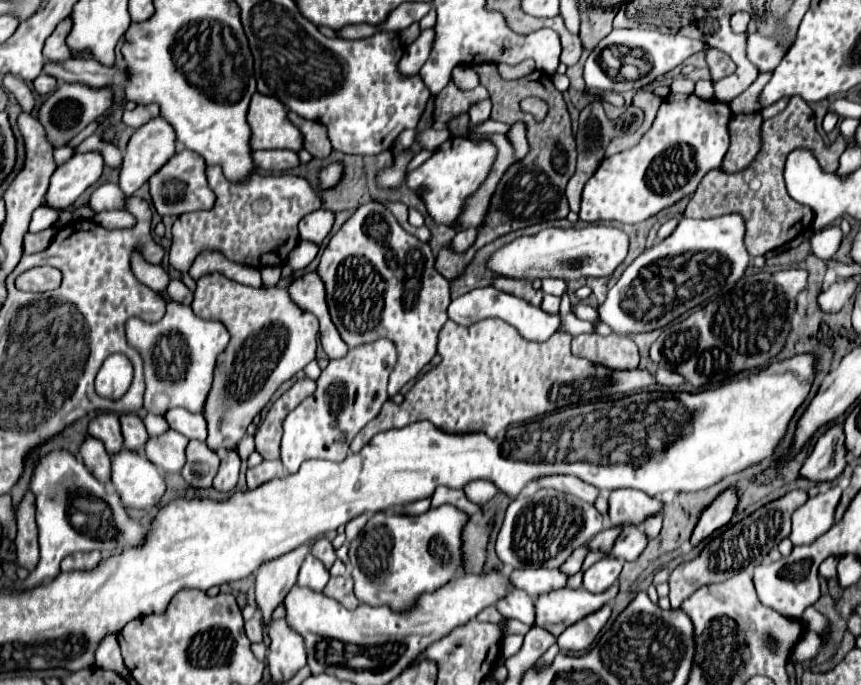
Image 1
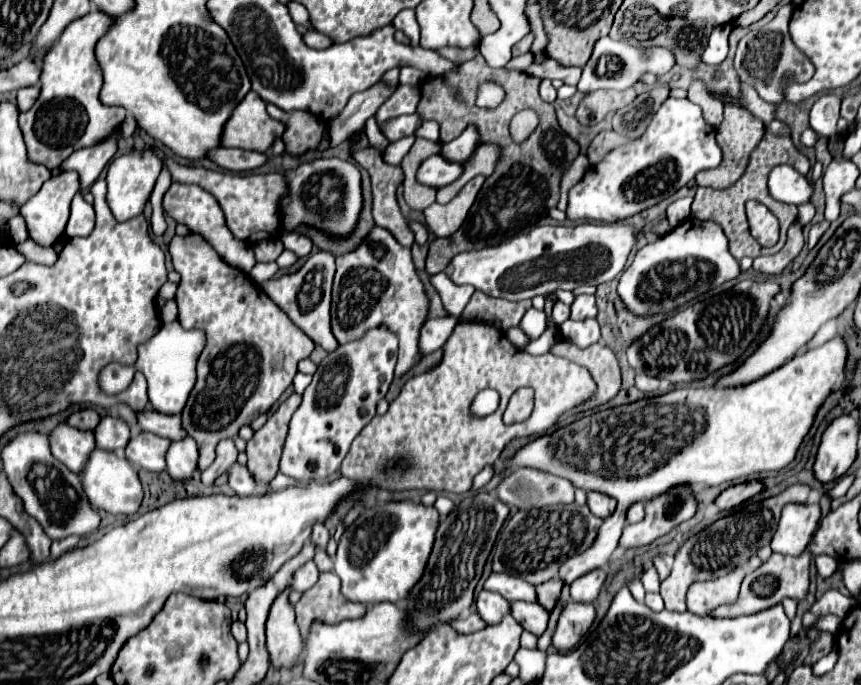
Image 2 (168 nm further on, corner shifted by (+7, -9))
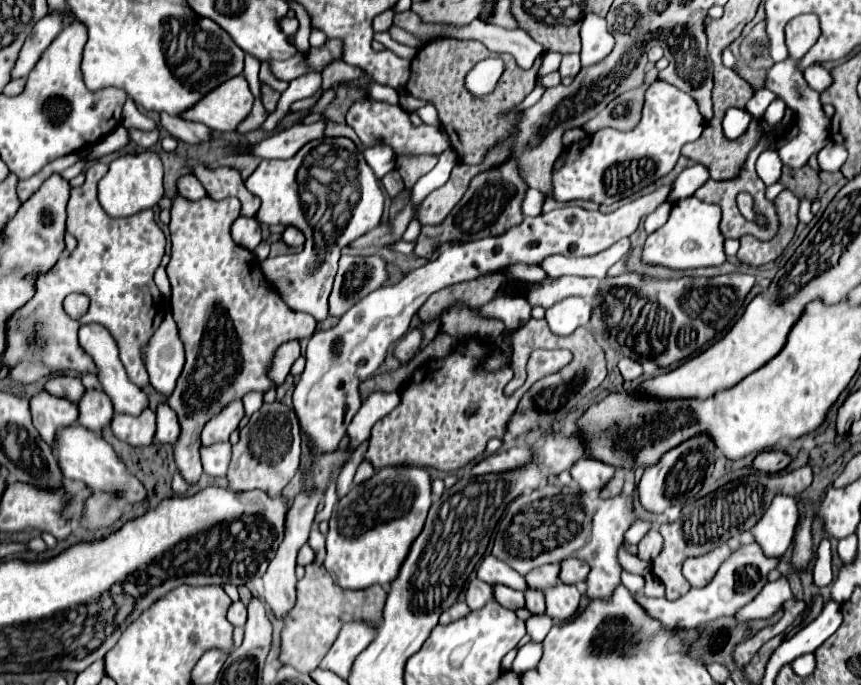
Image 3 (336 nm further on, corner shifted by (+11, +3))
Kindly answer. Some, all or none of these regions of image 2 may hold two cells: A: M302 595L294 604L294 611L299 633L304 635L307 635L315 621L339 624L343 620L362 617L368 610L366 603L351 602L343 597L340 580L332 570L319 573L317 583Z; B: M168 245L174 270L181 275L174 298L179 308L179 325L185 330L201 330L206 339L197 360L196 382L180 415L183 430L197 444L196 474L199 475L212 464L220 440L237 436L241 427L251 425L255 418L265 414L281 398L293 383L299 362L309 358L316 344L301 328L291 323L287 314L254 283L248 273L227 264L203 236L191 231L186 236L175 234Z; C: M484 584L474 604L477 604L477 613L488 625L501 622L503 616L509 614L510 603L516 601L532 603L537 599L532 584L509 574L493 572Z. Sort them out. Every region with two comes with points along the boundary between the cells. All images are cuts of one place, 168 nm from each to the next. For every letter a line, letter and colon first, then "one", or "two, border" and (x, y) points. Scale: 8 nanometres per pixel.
A: one
B: one
C: two, border (483, 589), (499, 593), (510, 602)

